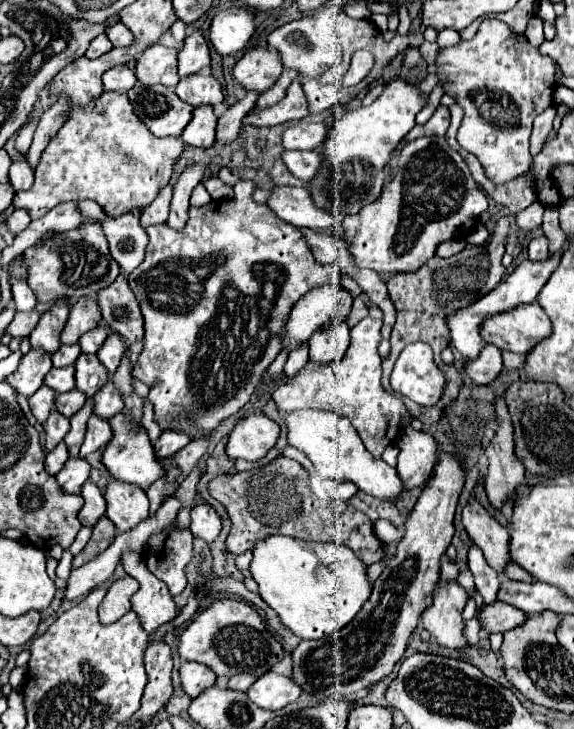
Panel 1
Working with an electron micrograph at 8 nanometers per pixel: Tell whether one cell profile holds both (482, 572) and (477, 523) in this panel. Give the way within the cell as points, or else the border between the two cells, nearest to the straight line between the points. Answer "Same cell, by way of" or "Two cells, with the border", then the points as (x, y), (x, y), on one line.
Two cells, with the border (472, 542), (476, 543), (479, 546), (479, 549), (482, 549), (486, 562), (488, 562), (488, 564), (492, 568), (494, 568), (494, 570), (501, 572)

